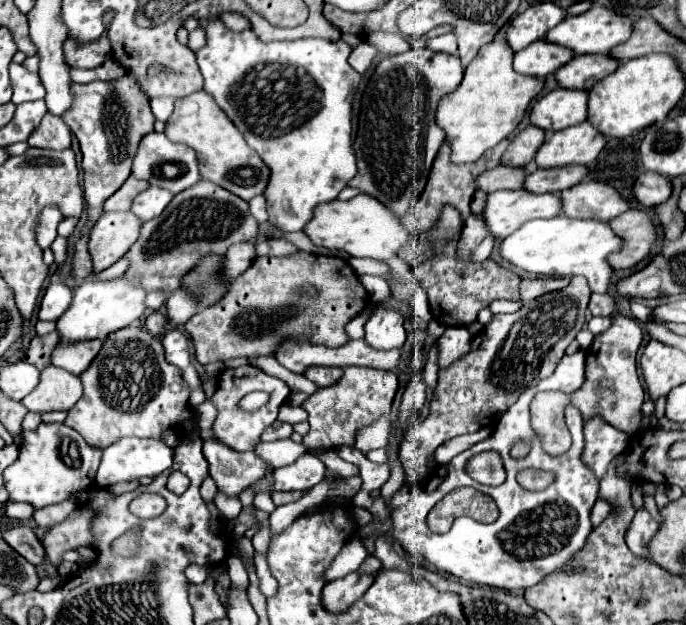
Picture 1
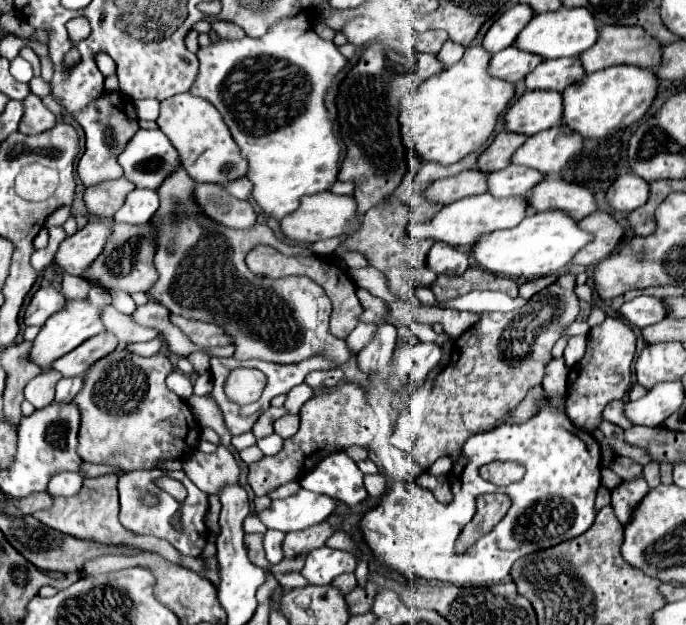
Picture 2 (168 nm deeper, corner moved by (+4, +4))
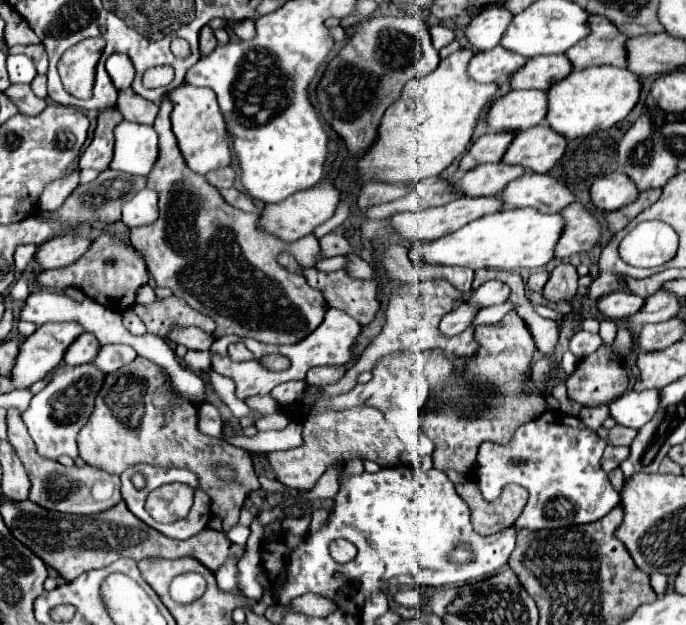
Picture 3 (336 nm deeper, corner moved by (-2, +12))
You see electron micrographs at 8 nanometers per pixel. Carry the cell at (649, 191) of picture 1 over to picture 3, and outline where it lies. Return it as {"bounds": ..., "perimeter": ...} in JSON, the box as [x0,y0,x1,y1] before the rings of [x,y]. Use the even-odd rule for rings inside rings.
{"bounds":[591,172,639,212],"perimeter":[[[613,172],[605,178],[599,178],[591,186],[591,200],[595,202],[595,206],[603,208],[605,212],[623,208],[625,204],[631,204],[631,200],[635,200],[637,196],[639,188],[623,172]]]}

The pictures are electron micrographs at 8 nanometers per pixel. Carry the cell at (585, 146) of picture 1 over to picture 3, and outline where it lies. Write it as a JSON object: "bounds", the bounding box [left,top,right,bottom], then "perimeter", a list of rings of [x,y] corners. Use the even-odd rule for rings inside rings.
{"bounds":[503,124,567,172],"perimeter":[[[539,124],[515,134],[515,140],[507,148],[503,162],[521,164],[531,172],[551,172],[551,168],[561,160],[567,148],[567,138],[547,124]]]}

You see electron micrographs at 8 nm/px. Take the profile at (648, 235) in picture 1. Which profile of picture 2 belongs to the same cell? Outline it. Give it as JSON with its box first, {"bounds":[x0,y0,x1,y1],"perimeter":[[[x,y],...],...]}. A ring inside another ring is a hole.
{"bounds":[573,212,623,266],"perimeter":[[[591,212],[585,220],[577,220],[577,226],[593,236],[593,240],[577,252],[577,258],[573,258],[573,264],[579,266],[593,266],[607,258],[623,236],[623,228],[607,212]]]}

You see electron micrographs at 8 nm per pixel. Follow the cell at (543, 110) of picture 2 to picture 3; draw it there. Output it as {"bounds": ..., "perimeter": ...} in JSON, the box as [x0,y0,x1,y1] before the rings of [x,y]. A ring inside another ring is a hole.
{"bounds":[487,90,549,132],"perimeter":[[[513,90],[491,106],[487,122],[491,130],[497,132],[527,130],[543,124],[549,106],[547,102],[547,90]]]}

